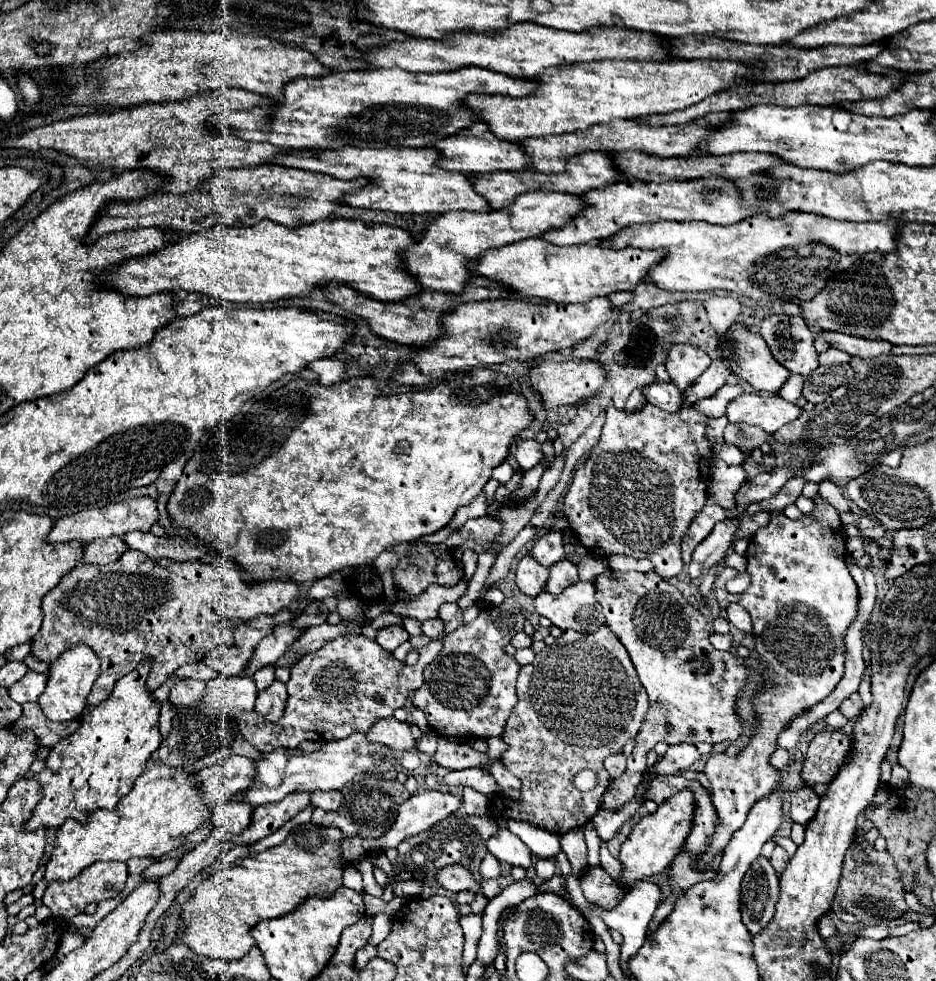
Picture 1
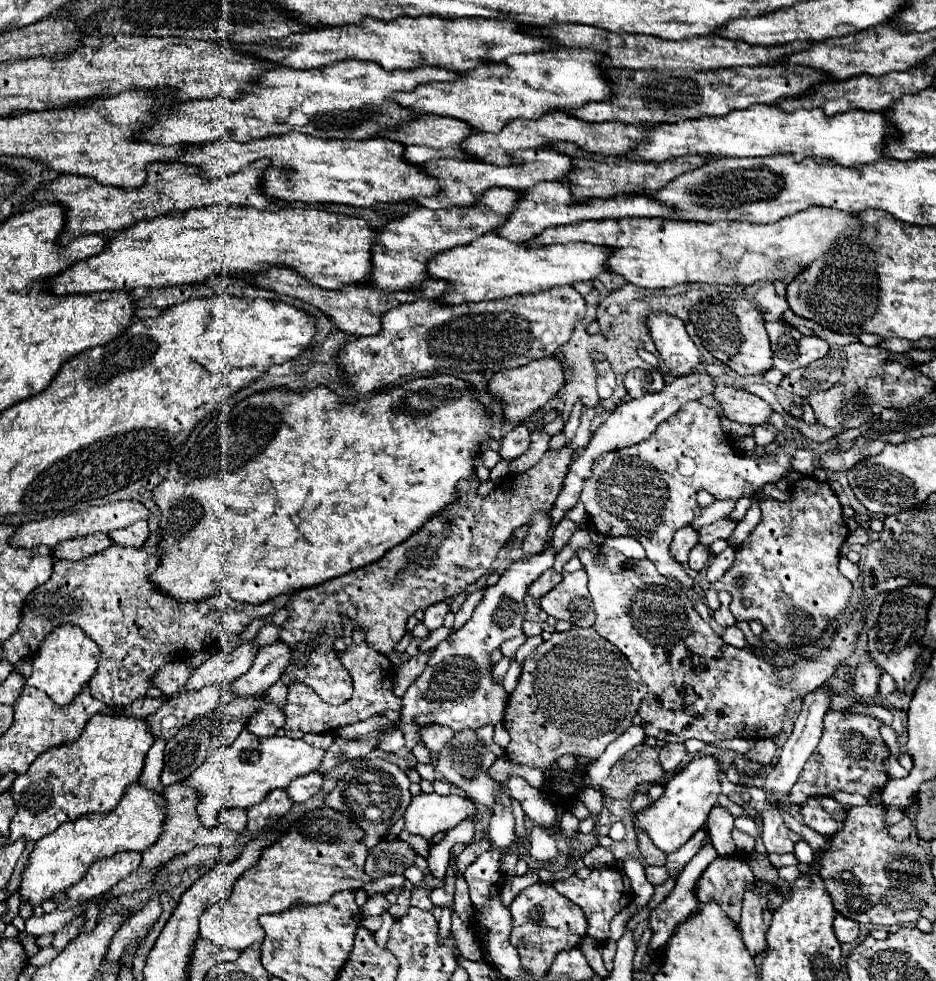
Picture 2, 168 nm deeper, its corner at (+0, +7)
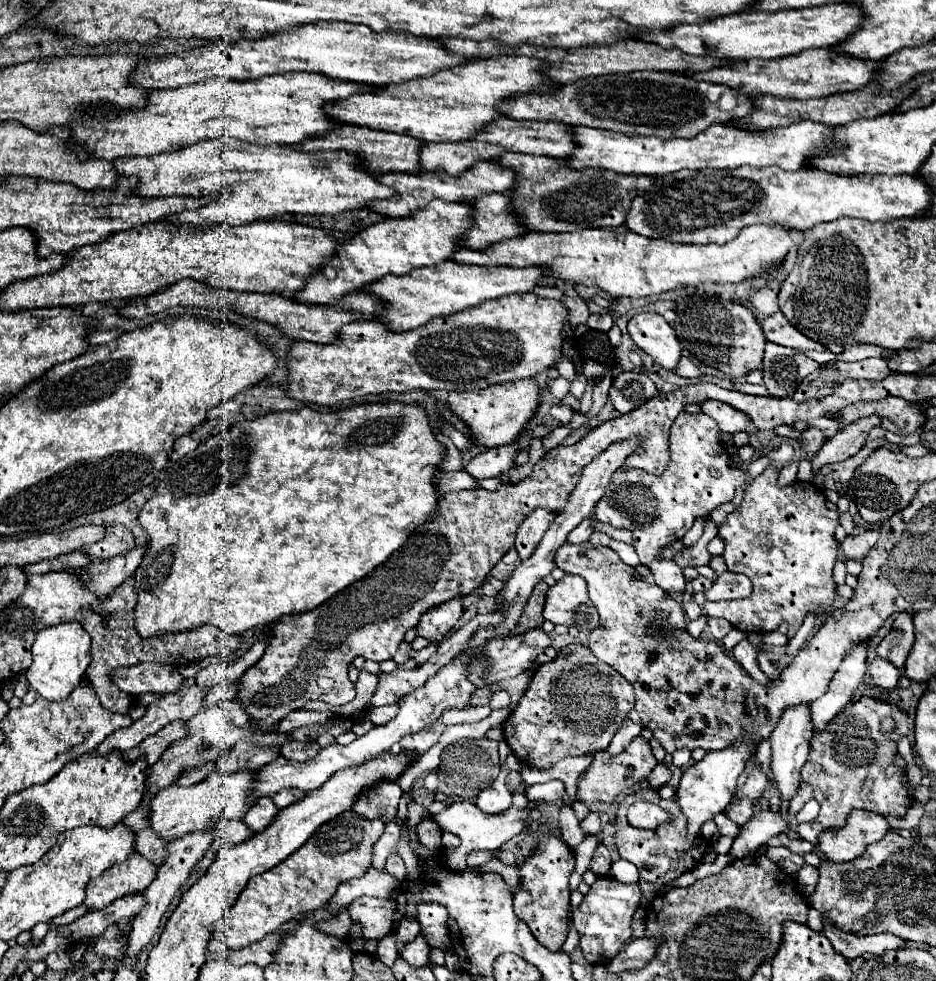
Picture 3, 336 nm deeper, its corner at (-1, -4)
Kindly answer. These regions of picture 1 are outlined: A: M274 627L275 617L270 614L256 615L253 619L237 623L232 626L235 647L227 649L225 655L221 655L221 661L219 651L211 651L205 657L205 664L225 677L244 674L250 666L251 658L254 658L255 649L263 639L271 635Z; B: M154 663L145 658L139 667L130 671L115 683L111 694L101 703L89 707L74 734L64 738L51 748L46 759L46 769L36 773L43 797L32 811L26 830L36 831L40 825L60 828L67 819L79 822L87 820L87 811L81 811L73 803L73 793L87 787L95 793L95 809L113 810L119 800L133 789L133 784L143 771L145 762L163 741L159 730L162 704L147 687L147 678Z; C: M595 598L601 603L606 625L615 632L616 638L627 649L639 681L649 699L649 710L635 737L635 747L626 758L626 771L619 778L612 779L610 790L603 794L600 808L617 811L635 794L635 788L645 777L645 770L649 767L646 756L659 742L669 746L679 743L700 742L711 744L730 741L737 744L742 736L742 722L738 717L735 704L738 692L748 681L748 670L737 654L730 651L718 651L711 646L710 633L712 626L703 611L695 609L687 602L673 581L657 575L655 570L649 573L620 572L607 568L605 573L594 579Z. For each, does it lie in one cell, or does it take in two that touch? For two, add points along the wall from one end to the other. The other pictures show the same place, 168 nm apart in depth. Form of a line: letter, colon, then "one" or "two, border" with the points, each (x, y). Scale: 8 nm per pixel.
A: one
B: one
C: one

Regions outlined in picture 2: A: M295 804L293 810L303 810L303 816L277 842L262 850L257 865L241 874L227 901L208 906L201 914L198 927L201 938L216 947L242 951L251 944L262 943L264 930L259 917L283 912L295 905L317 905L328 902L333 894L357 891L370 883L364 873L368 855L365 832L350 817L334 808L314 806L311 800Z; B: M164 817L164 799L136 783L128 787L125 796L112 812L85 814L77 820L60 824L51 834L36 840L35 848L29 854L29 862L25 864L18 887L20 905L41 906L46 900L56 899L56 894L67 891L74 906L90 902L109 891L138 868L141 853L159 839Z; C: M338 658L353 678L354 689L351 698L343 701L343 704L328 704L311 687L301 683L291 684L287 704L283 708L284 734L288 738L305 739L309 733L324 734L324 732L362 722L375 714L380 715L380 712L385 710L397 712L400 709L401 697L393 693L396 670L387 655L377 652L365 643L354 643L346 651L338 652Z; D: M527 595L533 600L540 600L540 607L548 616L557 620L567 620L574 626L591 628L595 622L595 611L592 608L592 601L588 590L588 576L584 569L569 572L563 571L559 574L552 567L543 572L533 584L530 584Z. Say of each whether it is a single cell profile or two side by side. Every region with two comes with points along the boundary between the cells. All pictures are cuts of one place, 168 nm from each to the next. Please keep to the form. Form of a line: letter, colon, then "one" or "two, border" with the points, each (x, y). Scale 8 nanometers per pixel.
A: one
B: two, border (140, 853), (134, 850), (123, 850), (103, 857), (94, 862), (77, 883), (65, 890)
C: one
D: two, border (562, 574), (558, 582), (540, 599)

